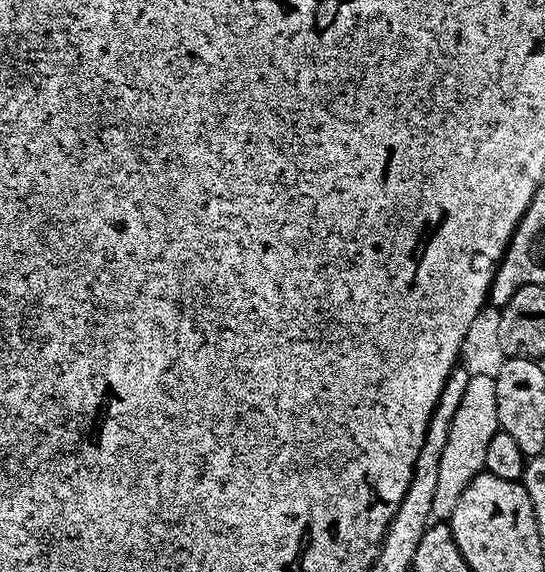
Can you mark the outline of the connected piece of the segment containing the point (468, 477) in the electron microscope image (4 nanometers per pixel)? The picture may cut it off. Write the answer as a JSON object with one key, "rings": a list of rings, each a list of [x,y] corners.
{"rings":[[[475,375],[467,380],[467,389],[463,391],[463,401],[455,412],[455,420],[451,420],[451,432],[447,432],[447,445],[443,447],[443,460],[439,460],[439,477],[435,488],[435,501],[431,504],[433,517],[447,520],[455,512],[455,504],[459,504],[459,496],[463,496],[463,488],[475,480],[477,474],[485,468],[487,443],[499,428],[499,404],[495,404],[495,377],[491,375]]]}

